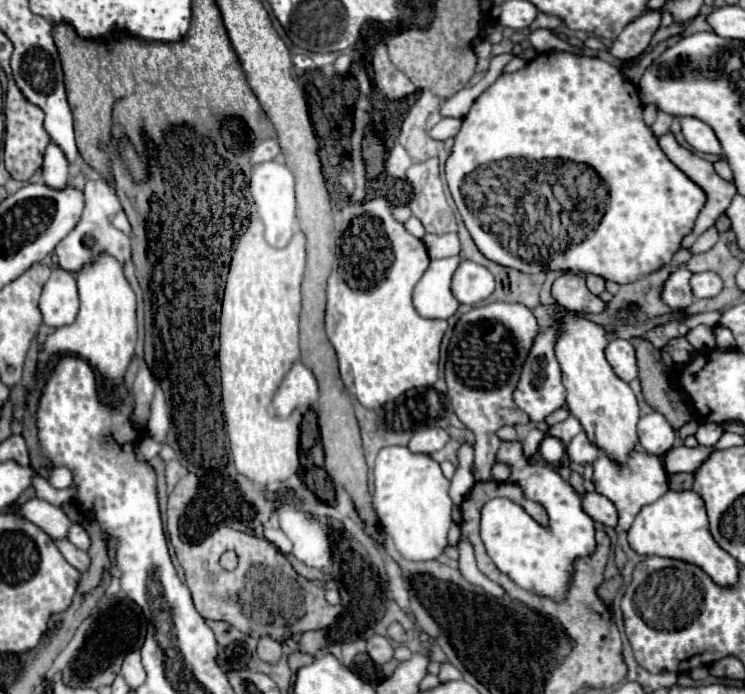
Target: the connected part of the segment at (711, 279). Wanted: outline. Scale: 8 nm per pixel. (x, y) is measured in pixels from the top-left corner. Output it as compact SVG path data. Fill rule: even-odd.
M700 272L692 276L690 286L696 298L714 298L722 292L724 282L716 272Z

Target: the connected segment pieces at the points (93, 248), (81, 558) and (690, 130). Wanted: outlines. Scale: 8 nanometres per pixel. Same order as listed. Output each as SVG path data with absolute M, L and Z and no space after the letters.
M88 186L84 190L84 194L86 194L86 208L84 208L84 214L82 214L78 226L56 246L58 266L62 270L76 274L84 266L88 266L88 262L92 262L92 258L98 258L100 254L112 254L124 266L130 260L130 240L126 234L122 234L120 230L116 230L112 226L112 218L116 216L116 212L120 208L120 202L114 194L114 190L110 186Z
M60 540L60 542L56 542L56 546L60 548L62 556L64 556L76 570L86 572L86 570L90 568L90 556L88 556L88 552L78 550L78 548L76 548L72 542L68 542L68 540Z
M680 118L680 124L682 124L682 134L684 134L686 142L694 150L724 156L722 146L720 146L714 130L706 122L702 122L698 118Z

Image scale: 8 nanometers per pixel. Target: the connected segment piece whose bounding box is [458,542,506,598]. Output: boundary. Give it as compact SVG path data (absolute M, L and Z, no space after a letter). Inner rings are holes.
M460 542L460 572L464 574L464 578L468 578L472 584L478 584L482 588L486 588L486 592L496 592L498 598L502 598L506 592L500 584L488 580L478 568L476 568L476 560L472 554L472 546L468 542Z

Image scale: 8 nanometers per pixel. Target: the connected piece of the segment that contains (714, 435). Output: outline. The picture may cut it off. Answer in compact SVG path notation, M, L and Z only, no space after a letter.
M702 422L698 432L696 432L696 440L700 446L714 446L714 442L718 442L718 438L722 436L722 426L714 424L714 422Z

